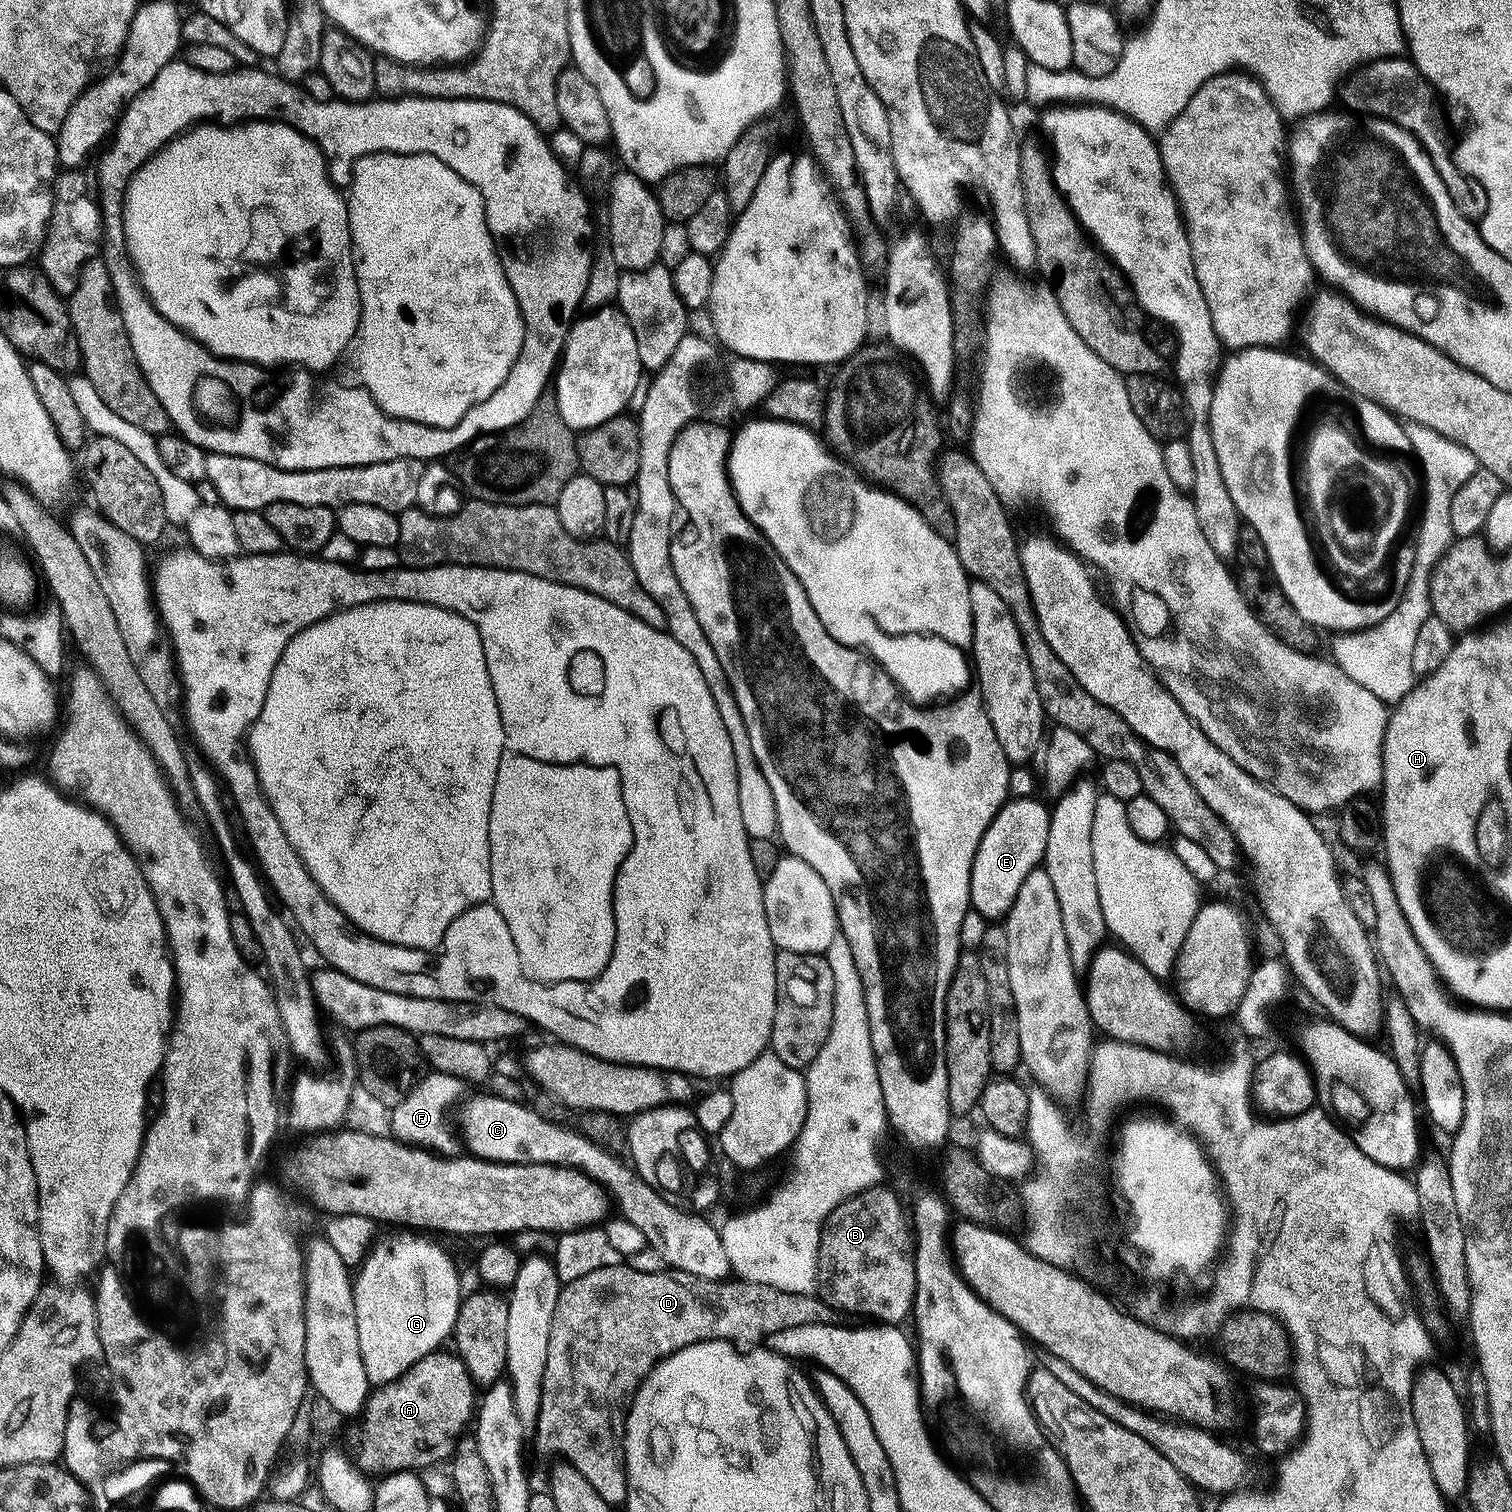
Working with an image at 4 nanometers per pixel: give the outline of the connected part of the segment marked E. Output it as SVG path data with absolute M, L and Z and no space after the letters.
M1012 798L994 818L990 830L978 846L972 871L972 908L988 922L1000 922L1008 915L1018 898L1018 890L1026 886L1026 878L1045 863L1047 838L1050 836L1052 813L1040 798Z

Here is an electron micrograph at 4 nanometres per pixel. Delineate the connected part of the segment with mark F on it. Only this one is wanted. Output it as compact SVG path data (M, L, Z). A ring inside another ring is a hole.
M435 1072L427 1073L416 1084L415 1090L391 1111L393 1139L415 1148L423 1148L424 1151L435 1152L436 1155L448 1159L459 1159L463 1155L464 1144L457 1135L455 1137L450 1132L446 1124L446 1114L449 1108L467 1095L466 1091L468 1086L460 1079Z

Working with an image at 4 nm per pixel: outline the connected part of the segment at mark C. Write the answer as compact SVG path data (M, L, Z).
M493 1094L471 1098L465 1101L462 1138L467 1151L475 1159L495 1164L549 1164L583 1172L603 1187L615 1207L616 1204L620 1207L619 1215L623 1219L634 1222L634 1226L642 1230L648 1247L663 1258L669 1269L710 1282L724 1282L733 1275L726 1246L722 1246L720 1228L703 1215L687 1211L667 1196L661 1196L641 1178L635 1167L624 1165L621 1157L600 1148L571 1127L563 1128L560 1124L543 1120L523 1102L504 1100Z

